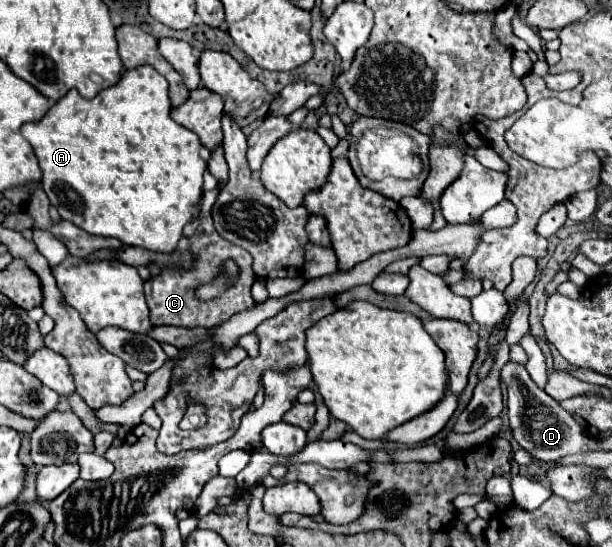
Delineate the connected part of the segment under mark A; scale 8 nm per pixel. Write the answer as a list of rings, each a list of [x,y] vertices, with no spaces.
[[[138,67],[134,71],[124,71],[118,85],[100,91],[94,99],[84,99],[76,89],[70,89],[64,99],[60,99],[56,105],[50,107],[50,111],[44,115],[44,119],[40,119],[38,123],[26,123],[22,127],[22,135],[34,147],[34,153],[36,153],[36,157],[40,161],[40,169],[42,169],[42,187],[46,191],[50,203],[58,209],[60,217],[66,221],[72,221],[76,227],[88,231],[90,235],[114,237],[114,239],[122,241],[122,245],[144,247],[148,251],[158,251],[158,253],[176,251],[178,241],[184,235],[184,225],[188,221],[192,221],[192,217],[194,217],[192,207],[198,205],[198,201],[202,199],[202,175],[208,165],[206,165],[206,159],[202,159],[202,155],[200,155],[202,143],[200,143],[198,135],[182,125],[178,125],[170,117],[170,109],[172,109],[172,105],[170,105],[170,97],[168,97],[168,81],[154,67]]]

